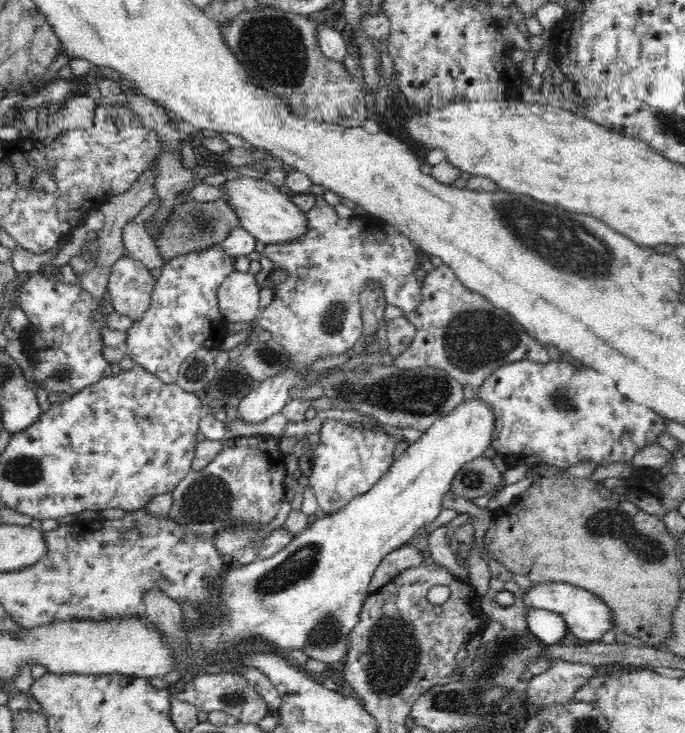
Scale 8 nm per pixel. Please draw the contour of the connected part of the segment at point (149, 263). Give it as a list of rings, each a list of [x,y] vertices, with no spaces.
[[[128,222],[124,226],[123,243],[125,248],[131,250],[129,256],[144,263],[149,269],[163,270],[168,262],[161,255],[160,247],[155,239],[140,223]]]

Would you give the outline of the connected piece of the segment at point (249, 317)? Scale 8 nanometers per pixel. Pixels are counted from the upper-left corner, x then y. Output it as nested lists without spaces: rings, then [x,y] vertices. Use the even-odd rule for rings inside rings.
[[[231,272],[217,292],[218,310],[225,322],[250,322],[260,314],[261,287],[252,273]]]

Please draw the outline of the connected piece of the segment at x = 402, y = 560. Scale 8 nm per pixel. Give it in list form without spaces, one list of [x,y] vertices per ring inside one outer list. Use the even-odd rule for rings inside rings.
[[[409,544],[402,545],[400,548],[397,548],[394,552],[391,552],[388,556],[384,557],[384,560],[380,563],[380,566],[374,573],[369,589],[371,592],[377,591],[388,581],[392,580],[399,572],[402,572],[407,568],[424,565],[444,567],[435,563],[430,553],[425,554],[422,550],[410,546]]]

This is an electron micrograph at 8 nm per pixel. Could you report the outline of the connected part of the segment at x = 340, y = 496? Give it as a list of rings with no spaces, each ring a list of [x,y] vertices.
[[[327,420],[321,429],[319,445],[314,450],[313,469],[309,476],[309,485],[319,507],[325,514],[330,514],[347,506],[357,495],[368,492],[388,472],[394,449],[394,443],[385,434]]]

